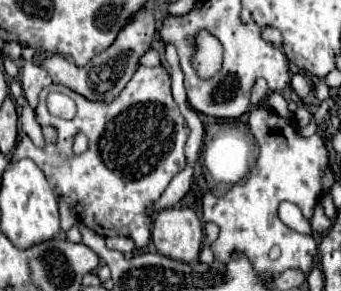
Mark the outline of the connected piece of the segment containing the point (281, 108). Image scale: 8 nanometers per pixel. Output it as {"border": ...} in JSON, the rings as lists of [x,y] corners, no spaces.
{"border":[[[274,92],[274,94],[270,94],[270,100],[268,100],[268,106],[278,114],[278,116],[282,116],[282,118],[288,118],[292,124],[296,124],[296,118],[294,118],[294,114],[290,112],[290,108],[288,108],[288,102],[284,100],[284,96],[282,94],[278,94],[278,92]]]}

